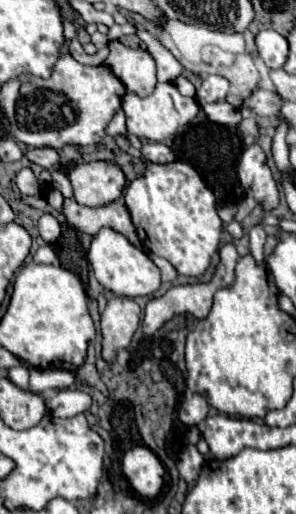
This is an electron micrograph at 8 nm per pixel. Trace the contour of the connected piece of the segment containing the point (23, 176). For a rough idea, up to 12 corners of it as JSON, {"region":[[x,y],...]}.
{"region":[[28,166],[18,172],[16,186],[22,194],[36,196],[42,190]]}

